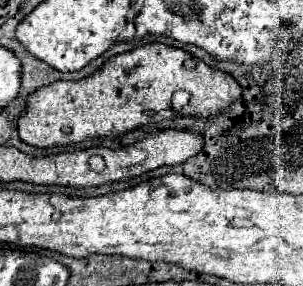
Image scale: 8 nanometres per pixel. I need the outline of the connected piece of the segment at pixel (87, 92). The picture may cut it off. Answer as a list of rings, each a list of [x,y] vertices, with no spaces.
[[[160,42],[138,46],[130,52],[112,56],[100,70],[96,70],[90,78],[78,80],[78,82],[52,82],[48,86],[42,86],[38,92],[32,92],[26,100],[26,112],[18,118],[18,134],[26,144],[38,146],[38,148],[50,148],[50,146],[62,146],[62,144],[78,144],[88,138],[104,138],[104,136],[120,136],[128,130],[134,130],[138,126],[146,126],[150,122],[170,120],[178,116],[172,110],[172,94],[176,90],[190,92],[190,102],[182,108],[180,116],[218,116],[222,108],[226,108],[232,100],[240,96],[238,82],[216,68],[210,68],[206,62],[196,60],[196,68],[186,68],[184,60],[188,58],[188,52],[166,46]]]

